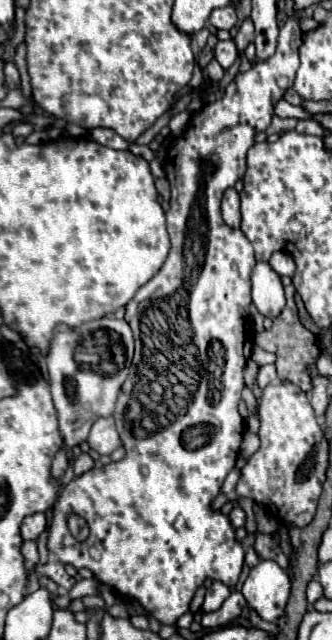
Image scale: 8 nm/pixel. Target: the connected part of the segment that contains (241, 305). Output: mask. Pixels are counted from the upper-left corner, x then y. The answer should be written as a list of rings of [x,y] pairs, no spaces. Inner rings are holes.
[[[289,16],[279,32],[275,54],[255,62],[251,70],[237,74],[225,88],[225,94],[207,102],[193,116],[191,128],[169,148],[165,172],[171,184],[171,200],[165,218],[171,236],[171,252],[161,270],[133,298],[135,304],[139,303],[139,312],[125,312],[124,317],[133,328],[135,339],[133,368],[119,394],[119,400],[127,400],[127,426],[117,422],[117,432],[125,446],[125,460],[93,468],[73,478],[55,504],[53,524],[49,528],[47,548],[57,560],[73,564],[75,568],[89,568],[97,580],[111,586],[121,598],[137,600],[161,624],[175,624],[175,620],[189,610],[189,602],[205,578],[235,588],[243,568],[245,550],[235,536],[235,526],[227,514],[213,510],[211,504],[229,470],[235,466],[245,430],[237,402],[245,386],[243,366],[253,346],[249,324],[249,276],[255,266],[255,252],[241,230],[229,228],[223,222],[221,198],[225,190],[233,188],[235,182],[243,178],[247,170],[247,152],[255,144],[255,134],[267,130],[275,104],[293,86],[301,44],[303,30],[299,26],[299,16]],[[69,512],[87,520],[91,534],[85,542],[71,536],[65,520]]]

